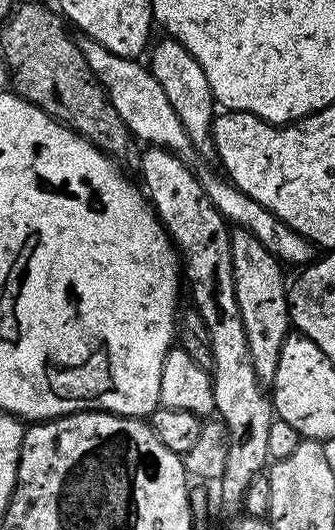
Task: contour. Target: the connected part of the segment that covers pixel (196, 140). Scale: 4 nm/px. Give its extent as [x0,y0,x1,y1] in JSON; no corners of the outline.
[149,35,217,158]

